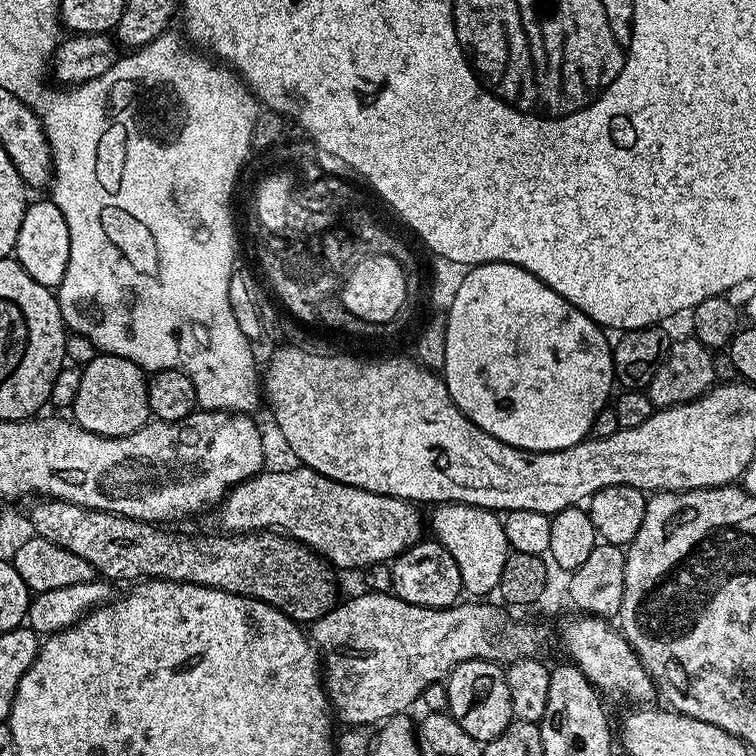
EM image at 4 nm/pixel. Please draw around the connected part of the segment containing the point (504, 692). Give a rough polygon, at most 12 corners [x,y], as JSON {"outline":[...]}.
{"outline":[[467,660],[446,677],[447,715],[481,742],[514,719],[508,674]]}

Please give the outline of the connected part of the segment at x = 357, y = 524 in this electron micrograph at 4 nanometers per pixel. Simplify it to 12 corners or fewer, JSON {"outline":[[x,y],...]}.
{"outline":[[313,468],[261,470],[218,508],[279,530],[337,569],[419,544],[415,503]]}

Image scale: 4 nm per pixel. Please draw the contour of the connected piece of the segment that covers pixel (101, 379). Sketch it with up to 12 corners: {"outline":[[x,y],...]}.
{"outline":[[97,354],[70,412],[99,436],[150,419],[145,369]]}

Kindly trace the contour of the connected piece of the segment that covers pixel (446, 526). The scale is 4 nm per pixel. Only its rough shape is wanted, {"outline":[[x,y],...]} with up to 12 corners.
{"outline":[[437,504],[435,539],[458,562],[464,592],[500,586],[510,547],[489,508]]}

